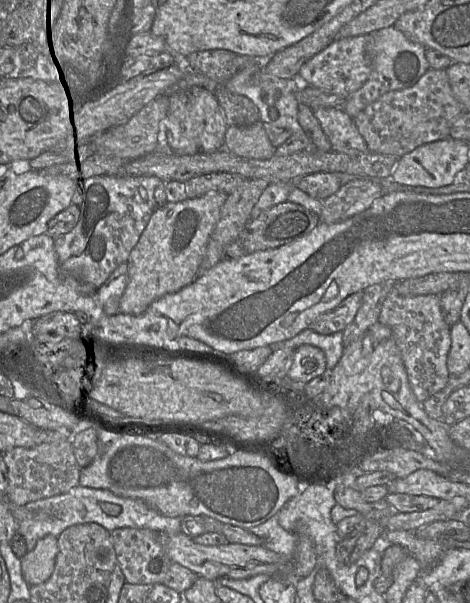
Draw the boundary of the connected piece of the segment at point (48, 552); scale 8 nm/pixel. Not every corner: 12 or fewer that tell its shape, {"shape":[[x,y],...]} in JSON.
{"shape":[[47,535],[20,559],[29,586],[50,578],[58,538]]}

